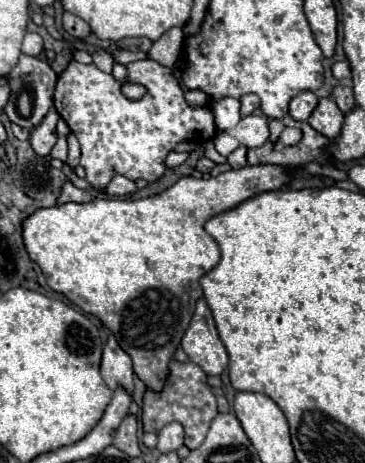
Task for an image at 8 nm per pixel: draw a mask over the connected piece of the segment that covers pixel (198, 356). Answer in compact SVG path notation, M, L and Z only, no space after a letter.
M205 300L197 302L195 314L181 340L181 346L185 354L191 358L191 362L199 364L199 368L203 368L207 375L221 375L227 368L229 354L217 334L213 314Z

